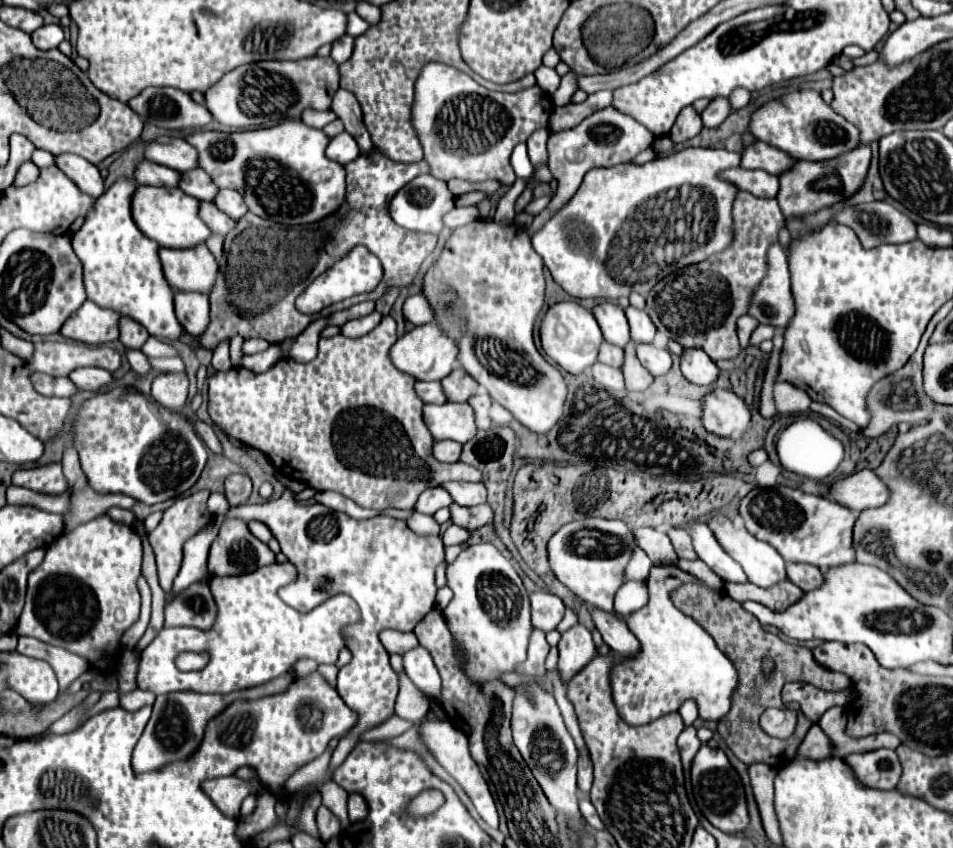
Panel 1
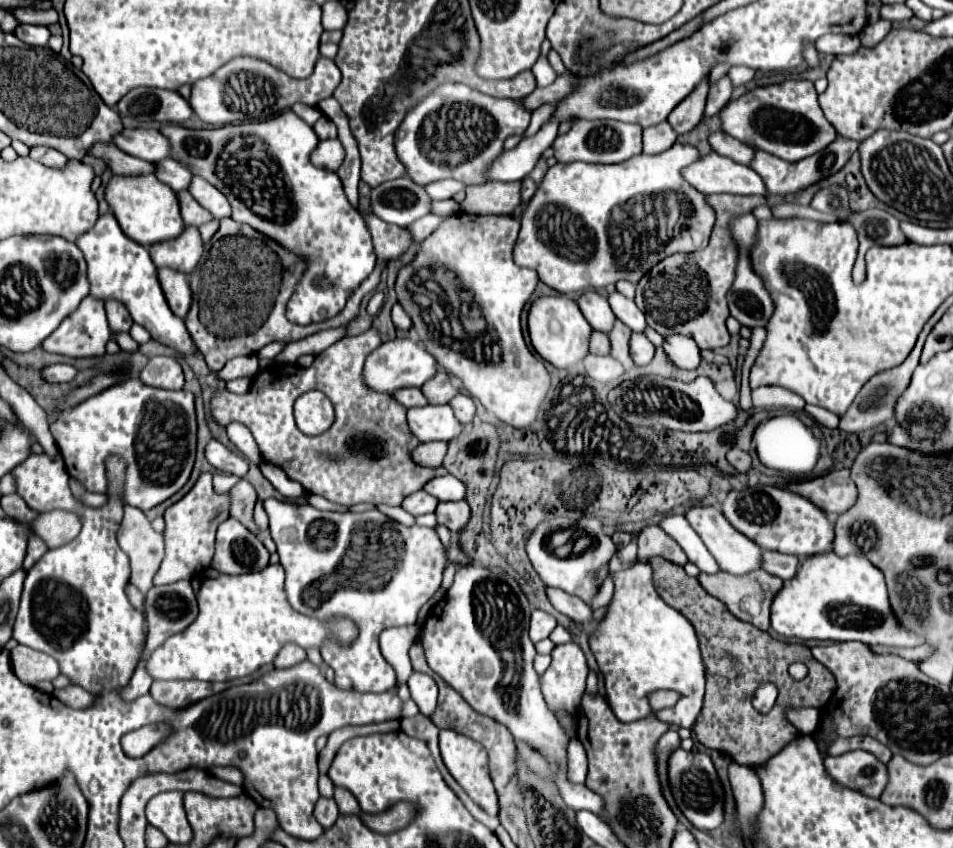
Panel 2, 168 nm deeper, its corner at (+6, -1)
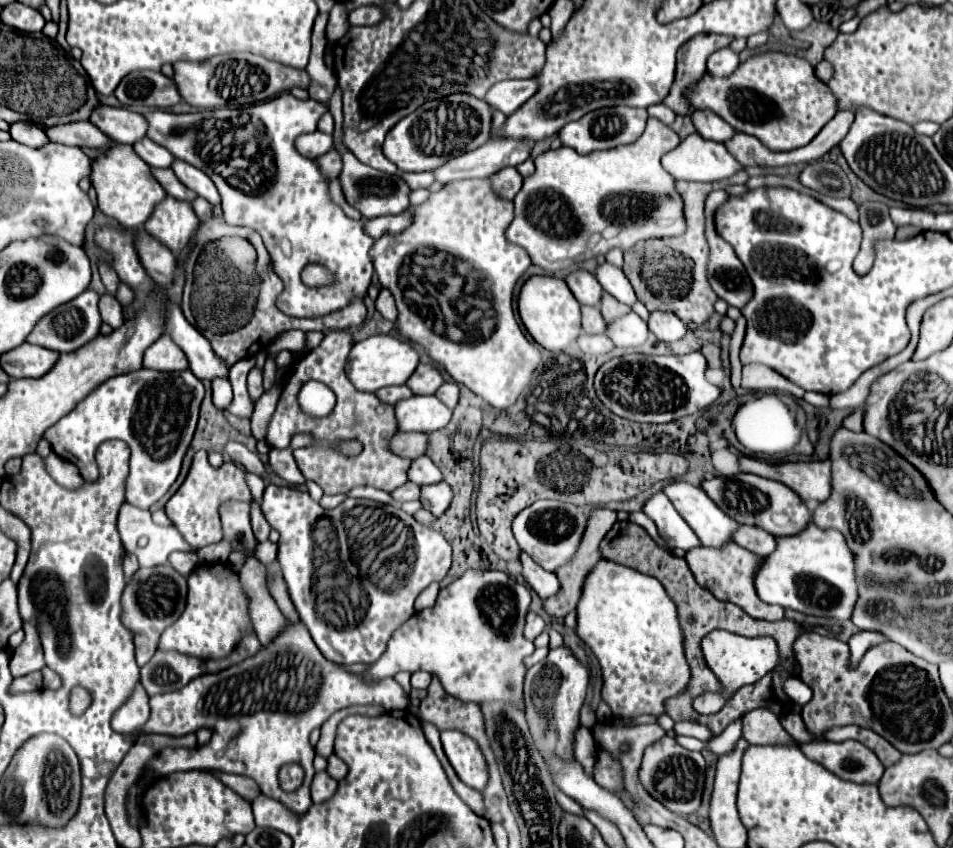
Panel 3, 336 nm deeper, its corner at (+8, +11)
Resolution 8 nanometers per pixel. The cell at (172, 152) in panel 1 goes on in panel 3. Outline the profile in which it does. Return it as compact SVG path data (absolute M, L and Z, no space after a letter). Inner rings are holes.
M99 104L97 108L93 108L89 122L97 124L97 128L105 136L119 144L133 144L147 132L147 120L141 114L107 104Z

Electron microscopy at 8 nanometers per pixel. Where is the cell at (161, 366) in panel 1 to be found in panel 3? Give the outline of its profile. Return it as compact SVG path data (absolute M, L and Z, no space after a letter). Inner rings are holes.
M105 294L99 300L99 312L105 324L109 324L111 328L119 328L123 324L123 312L121 312L121 304L117 302L117 298Z

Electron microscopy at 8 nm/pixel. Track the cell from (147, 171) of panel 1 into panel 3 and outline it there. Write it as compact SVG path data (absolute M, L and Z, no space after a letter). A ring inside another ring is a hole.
M69 122L61 126L45 128L45 134L51 142L67 146L89 146L89 148L107 148L109 138L91 122Z

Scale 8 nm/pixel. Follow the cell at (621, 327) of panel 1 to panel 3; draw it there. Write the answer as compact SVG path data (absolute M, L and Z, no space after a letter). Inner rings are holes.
M575 270L565 278L569 290L573 296L579 300L579 304L589 304L589 306L599 306L603 288L595 280L595 276L587 270Z

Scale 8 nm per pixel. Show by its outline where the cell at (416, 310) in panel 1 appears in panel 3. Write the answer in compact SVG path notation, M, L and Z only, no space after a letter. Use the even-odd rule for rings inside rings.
M383 288L383 290L379 292L379 296L377 296L377 300L375 300L375 308L381 312L381 316L383 316L385 320L391 320L391 322L397 320L395 300L393 300L393 296L391 296L389 290Z

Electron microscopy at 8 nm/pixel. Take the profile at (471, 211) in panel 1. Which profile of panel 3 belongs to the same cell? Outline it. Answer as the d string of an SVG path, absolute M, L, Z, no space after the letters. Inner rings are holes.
M401 212L397 216L379 216L365 220L365 232L371 238L381 238L385 234L399 234L411 222L411 212Z

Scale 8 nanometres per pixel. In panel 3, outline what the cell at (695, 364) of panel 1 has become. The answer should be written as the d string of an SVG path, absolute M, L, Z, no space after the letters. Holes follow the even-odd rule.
M651 312L647 326L663 342L681 340L681 336L685 336L687 330L687 324L669 312Z

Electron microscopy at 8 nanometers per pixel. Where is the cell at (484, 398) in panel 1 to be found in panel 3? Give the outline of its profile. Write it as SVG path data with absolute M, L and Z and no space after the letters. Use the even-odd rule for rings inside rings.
M445 382L441 384L441 388L435 392L435 396L447 406L447 408L455 408L457 400L459 400L459 386L455 382Z

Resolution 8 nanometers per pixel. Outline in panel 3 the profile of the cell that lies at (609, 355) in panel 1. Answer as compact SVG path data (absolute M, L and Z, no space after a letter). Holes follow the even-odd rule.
M581 306L581 324L587 334L603 334L605 332L605 320L595 306Z

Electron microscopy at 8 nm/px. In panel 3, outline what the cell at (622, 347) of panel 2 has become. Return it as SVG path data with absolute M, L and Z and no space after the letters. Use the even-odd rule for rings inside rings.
M603 292L603 296L601 296L601 306L599 306L599 310L601 310L601 314L603 314L605 322L615 320L617 316L623 316L623 314L631 312L631 308L629 308L629 306L625 306L625 304L617 302L617 300L615 300L611 294L607 294L607 292Z

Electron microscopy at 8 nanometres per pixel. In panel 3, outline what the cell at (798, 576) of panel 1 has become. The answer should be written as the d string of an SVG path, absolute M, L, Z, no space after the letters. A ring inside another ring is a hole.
M739 526L733 532L731 540L761 558L769 556L769 552L773 552L773 548L775 548L775 536L771 536L769 532L757 528L757 526Z

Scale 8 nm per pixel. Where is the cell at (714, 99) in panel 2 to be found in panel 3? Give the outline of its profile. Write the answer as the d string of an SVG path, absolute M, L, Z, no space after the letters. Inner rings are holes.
M721 48L707 58L707 70L713 76L729 76L739 66L739 56L731 48Z

